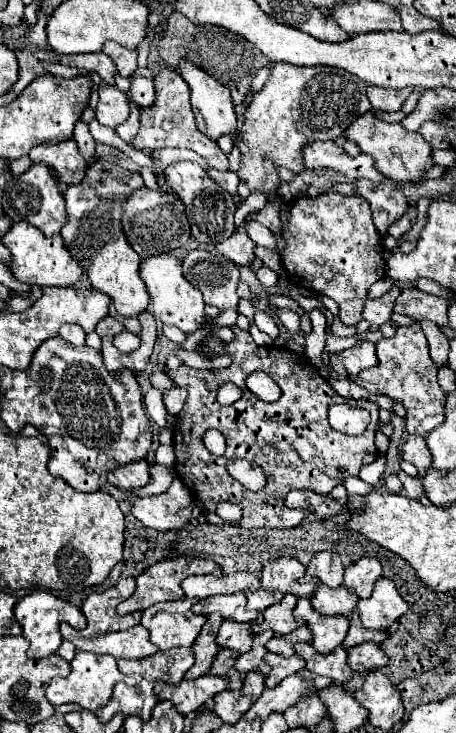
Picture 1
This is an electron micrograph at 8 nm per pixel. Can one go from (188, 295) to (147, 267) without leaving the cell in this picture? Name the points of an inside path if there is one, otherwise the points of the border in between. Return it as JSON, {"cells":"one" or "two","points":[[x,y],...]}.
{"cells":"one","points":[[180,299]]}

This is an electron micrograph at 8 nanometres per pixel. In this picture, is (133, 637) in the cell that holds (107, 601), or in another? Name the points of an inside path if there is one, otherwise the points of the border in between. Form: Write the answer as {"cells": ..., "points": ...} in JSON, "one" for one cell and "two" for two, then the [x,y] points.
{"cells":"two","points":[[80,631],[80,634],[82,636],[85,636],[86,638],[91,638],[102,634],[121,632],[140,624]]}

